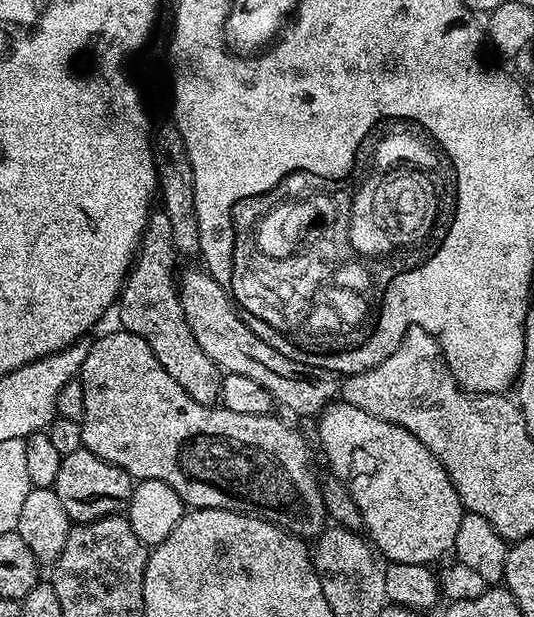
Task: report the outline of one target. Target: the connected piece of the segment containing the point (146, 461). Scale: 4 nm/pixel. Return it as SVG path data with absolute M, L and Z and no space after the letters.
M116 327L113 333L108 333L105 337L100 337L96 342L88 345L88 354L81 365L78 380L82 385L82 393L85 395L84 414L79 419L84 440L83 448L98 455L98 459L106 459L106 463L118 466L136 481L158 479L162 483L170 483L170 487L174 487L174 491L178 491L178 495L184 500L185 506L192 509L233 509L239 513L251 513L254 517L261 517L274 523L279 529L295 533L301 539L315 539L324 532L328 512L322 499L320 481L318 476L316 477L315 471L312 470L312 449L302 434L295 433L286 422L279 421L276 415L266 413L242 415L239 411L230 411L216 405L203 405L190 399L190 395L186 395L186 391L182 391L182 387L178 387L178 383L174 383L174 379L170 379L170 375L166 375L166 367L162 367L162 363L158 363L158 359L154 355L154 351L150 351L150 343L146 343L146 339L134 335L129 329L123 327Z

